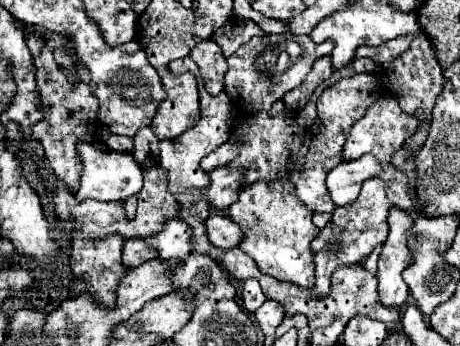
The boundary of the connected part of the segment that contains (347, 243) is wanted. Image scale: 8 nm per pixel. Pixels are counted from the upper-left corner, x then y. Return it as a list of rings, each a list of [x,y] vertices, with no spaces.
[[[376,177],[364,181],[362,191],[358,195],[358,199],[350,205],[344,207],[336,207],[332,213],[332,221],[320,231],[320,235],[312,241],[312,249],[314,249],[314,263],[316,263],[316,293],[320,297],[328,295],[330,291],[330,275],[336,267],[340,265],[352,265],[352,263],[360,263],[364,261],[372,249],[376,245],[382,245],[388,237],[388,209],[392,207],[392,203],[386,197],[384,191],[384,183]]]

